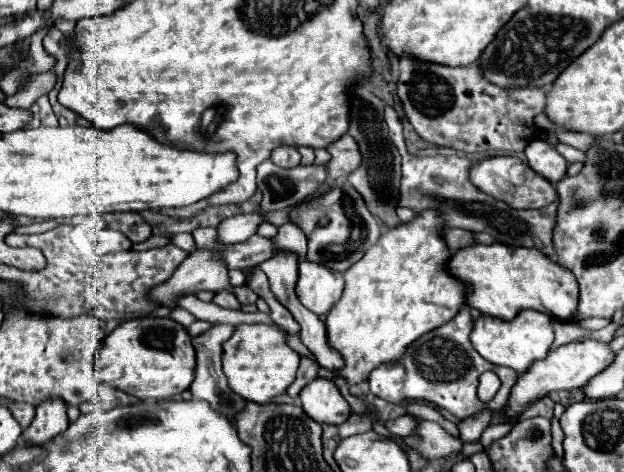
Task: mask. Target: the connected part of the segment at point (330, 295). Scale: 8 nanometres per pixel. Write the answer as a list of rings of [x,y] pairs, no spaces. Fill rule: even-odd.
[[[305,260],[299,264],[295,292],[307,310],[325,316],[343,294],[343,274]]]

